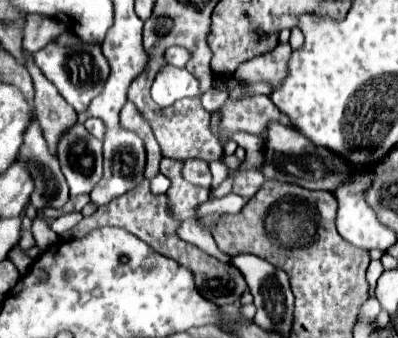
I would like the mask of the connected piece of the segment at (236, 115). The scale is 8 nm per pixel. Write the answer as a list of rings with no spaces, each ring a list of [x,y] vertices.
[[[258,95],[242,101],[226,101],[222,111],[222,129],[244,129],[248,133],[262,135],[268,129],[270,121],[278,121],[282,125],[293,127],[289,118],[276,109],[268,95]]]

